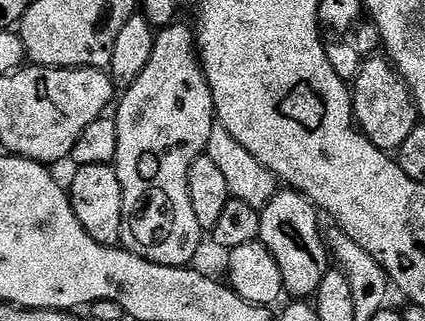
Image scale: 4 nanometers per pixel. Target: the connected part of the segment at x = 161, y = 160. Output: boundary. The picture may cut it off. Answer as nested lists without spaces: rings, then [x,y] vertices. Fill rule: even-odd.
[[[173,21],[169,23],[167,27],[163,28],[157,34],[156,40],[154,41],[154,53],[150,53],[150,61],[146,65],[146,69],[142,69],[142,73],[138,73],[138,81],[134,81],[134,85],[130,85],[119,96],[118,106],[115,108],[115,111],[117,111],[114,111],[116,128],[118,129],[118,153],[116,154],[114,166],[118,173],[118,181],[122,181],[122,233],[120,234],[120,243],[125,251],[133,251],[134,254],[142,257],[146,261],[154,261],[158,265],[170,265],[171,267],[189,266],[193,262],[191,259],[200,251],[202,232],[198,225],[198,217],[194,217],[194,205],[190,205],[188,174],[190,173],[190,165],[194,165],[194,161],[199,155],[207,152],[210,133],[214,124],[217,122],[214,101],[212,100],[212,90],[206,81],[204,70],[201,69],[198,62],[196,36],[193,28],[189,24],[187,27],[186,24],[180,22]]]

